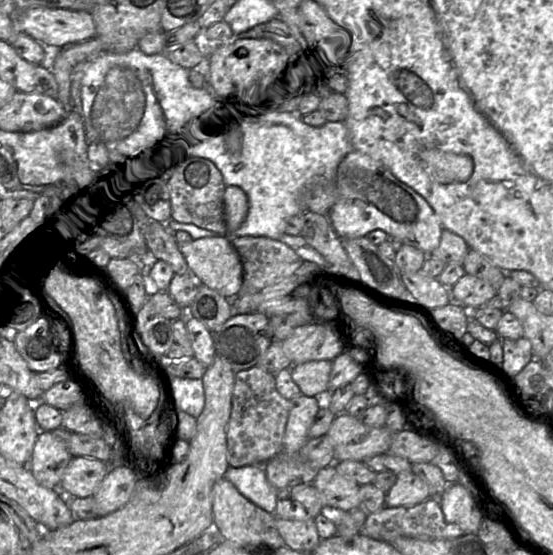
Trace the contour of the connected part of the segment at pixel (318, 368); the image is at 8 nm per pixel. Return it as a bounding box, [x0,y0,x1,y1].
[290,360,331,397]

